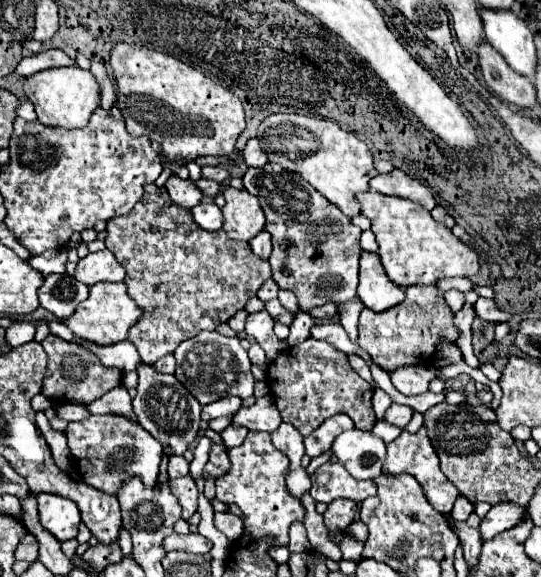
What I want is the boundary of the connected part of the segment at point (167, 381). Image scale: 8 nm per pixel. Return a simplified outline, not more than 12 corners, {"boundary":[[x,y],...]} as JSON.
{"boundary":[[138,367],[138,423],[174,455],[198,437],[202,405],[174,375]]}

